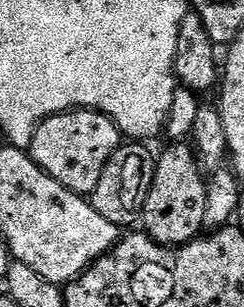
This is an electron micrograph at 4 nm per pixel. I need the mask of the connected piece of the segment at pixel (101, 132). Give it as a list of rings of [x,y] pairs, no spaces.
[[[78,109],[44,119],[37,127],[31,154],[36,163],[71,193],[91,197],[107,163],[121,148],[123,136],[113,120],[101,111]]]

